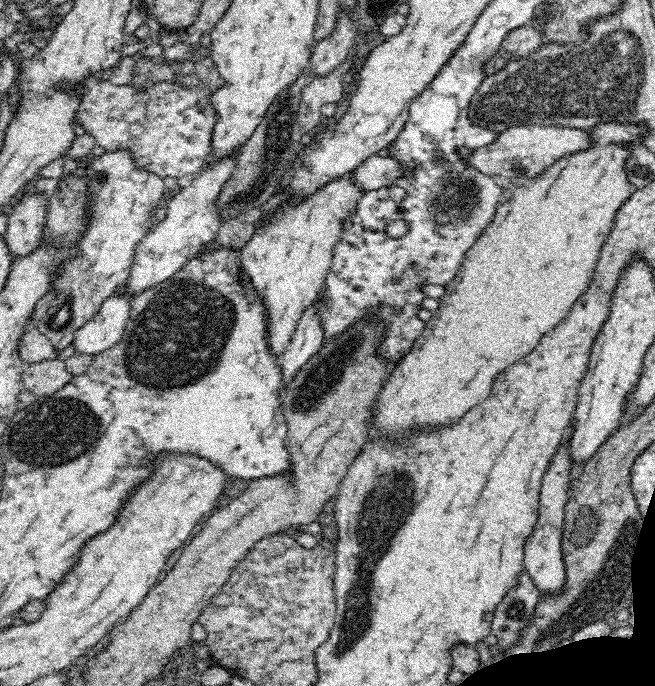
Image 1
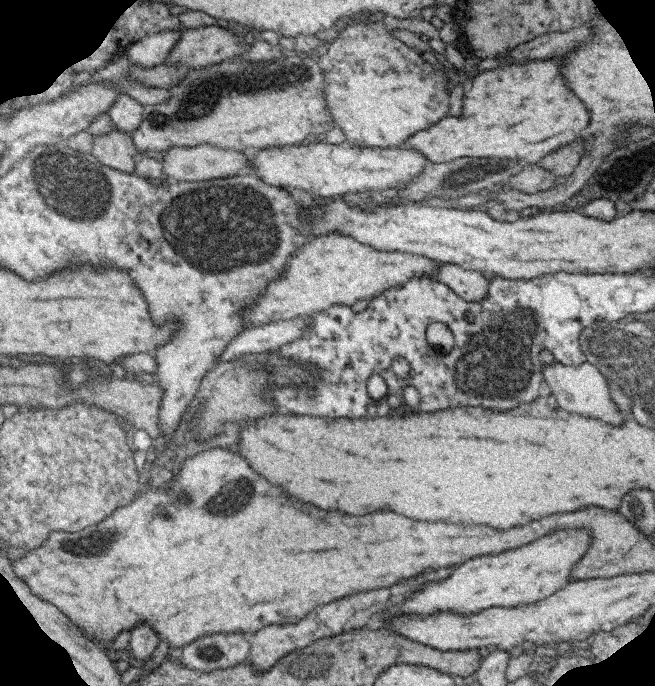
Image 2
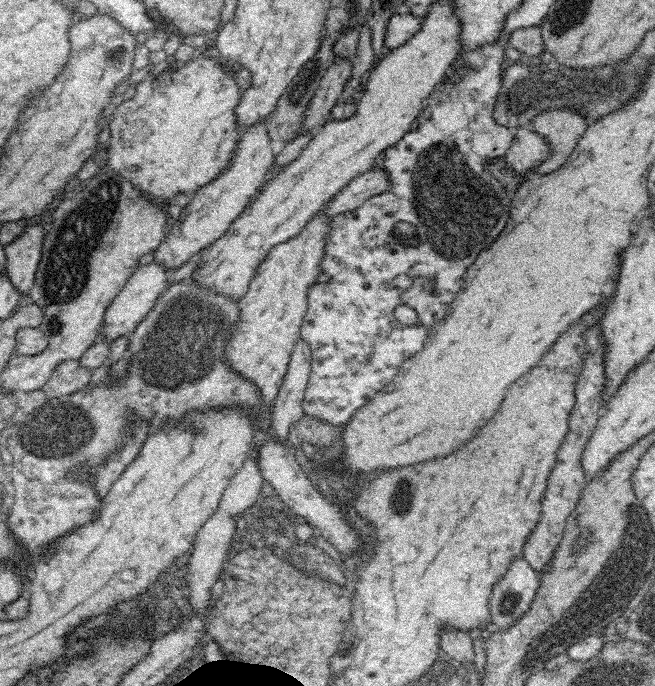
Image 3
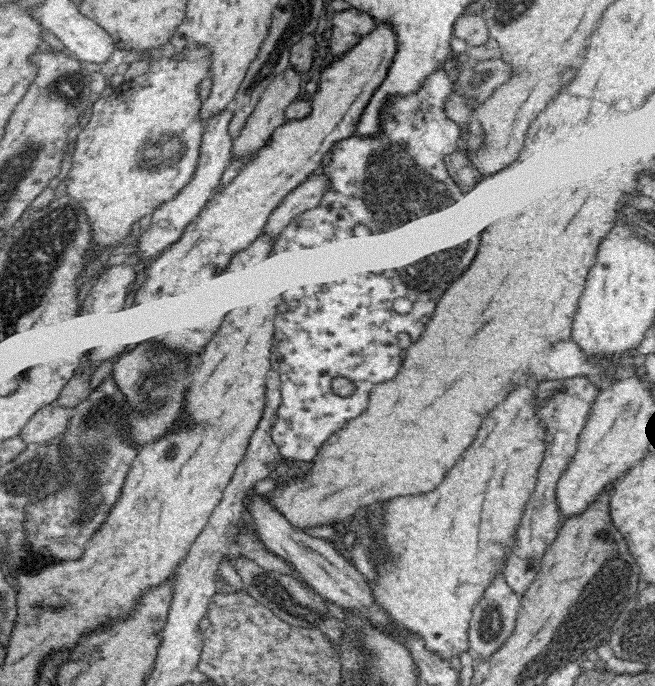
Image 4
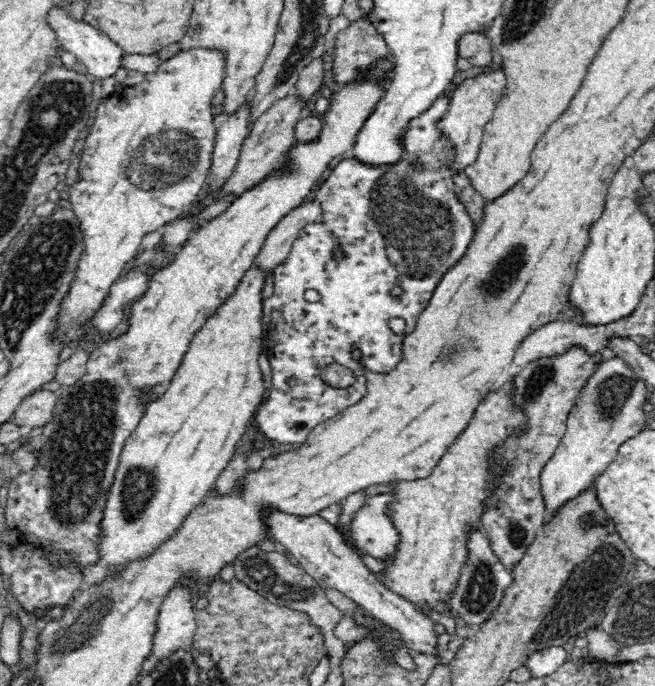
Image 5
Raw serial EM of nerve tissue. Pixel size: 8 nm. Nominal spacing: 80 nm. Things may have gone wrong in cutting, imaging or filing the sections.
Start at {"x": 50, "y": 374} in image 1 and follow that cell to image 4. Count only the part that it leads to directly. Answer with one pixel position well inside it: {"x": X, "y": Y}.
{"x": 52, "y": 419}

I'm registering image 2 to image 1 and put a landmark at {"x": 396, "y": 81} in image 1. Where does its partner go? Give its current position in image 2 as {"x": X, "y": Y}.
{"x": 560, "y": 248}

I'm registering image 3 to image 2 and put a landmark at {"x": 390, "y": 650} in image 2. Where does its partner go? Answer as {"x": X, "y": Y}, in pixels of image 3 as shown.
{"x": 623, "y": 465}

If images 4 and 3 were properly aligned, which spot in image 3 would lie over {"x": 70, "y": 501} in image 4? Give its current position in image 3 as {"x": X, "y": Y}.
{"x": 90, "y": 458}

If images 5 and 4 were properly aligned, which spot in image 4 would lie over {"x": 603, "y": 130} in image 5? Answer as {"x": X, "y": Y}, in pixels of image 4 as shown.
{"x": 595, "y": 109}

